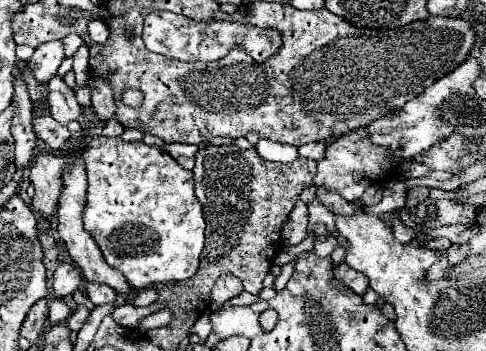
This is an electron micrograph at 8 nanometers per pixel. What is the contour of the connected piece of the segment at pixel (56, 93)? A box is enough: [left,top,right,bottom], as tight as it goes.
[48,76,82,124]

